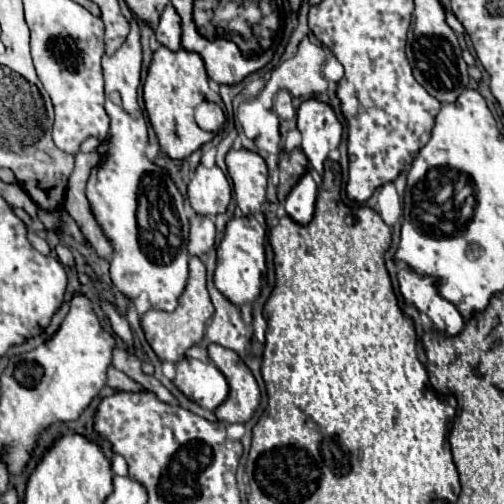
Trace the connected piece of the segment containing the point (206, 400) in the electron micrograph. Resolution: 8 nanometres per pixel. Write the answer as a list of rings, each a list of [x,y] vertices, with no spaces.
[[[182,358],[174,376],[176,388],[206,410],[216,410],[228,398],[228,382],[214,364]]]

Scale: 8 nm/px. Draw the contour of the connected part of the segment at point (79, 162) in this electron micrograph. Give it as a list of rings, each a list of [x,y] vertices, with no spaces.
[[[104,138],[94,152],[76,154],[76,166],[70,176],[68,190],[66,190],[66,202],[64,202],[66,210],[78,222],[78,226],[84,232],[84,236],[88,238],[90,246],[102,258],[108,258],[112,254],[112,246],[110,246],[110,240],[106,238],[106,234],[102,234],[102,228],[98,226],[98,222],[90,210],[90,202],[86,198],[86,182],[88,182],[90,170],[102,160],[106,150],[108,150],[108,138]]]

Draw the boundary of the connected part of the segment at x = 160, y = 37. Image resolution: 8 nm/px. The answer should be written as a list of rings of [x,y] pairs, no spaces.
[[[168,4],[160,16],[160,22],[156,26],[156,40],[166,46],[168,50],[180,50],[180,18],[176,10]]]

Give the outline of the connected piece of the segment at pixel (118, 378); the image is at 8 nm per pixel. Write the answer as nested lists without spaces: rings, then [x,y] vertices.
[[[114,366],[108,368],[108,386],[112,386],[114,390],[140,390],[142,388],[140,384],[130,380],[124,372],[116,370]]]

